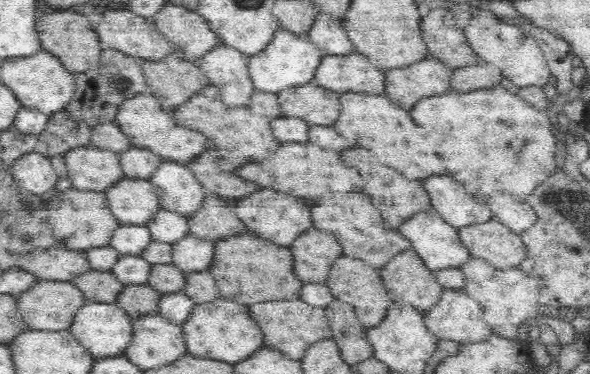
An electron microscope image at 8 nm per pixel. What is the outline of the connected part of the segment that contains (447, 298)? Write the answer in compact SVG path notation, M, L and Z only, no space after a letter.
M444 289L438 304L424 312L425 325L439 339L459 343L486 340L493 329L484 318L480 304L462 289Z

